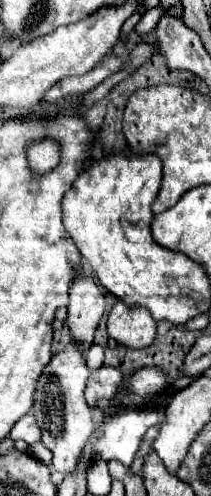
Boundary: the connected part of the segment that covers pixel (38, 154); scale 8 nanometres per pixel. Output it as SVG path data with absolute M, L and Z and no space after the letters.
M50 137L30 141L30 145L26 147L26 155L28 155L28 167L30 167L32 175L42 177L48 171L52 171L54 167L58 167L60 153L62 153L62 145Z

